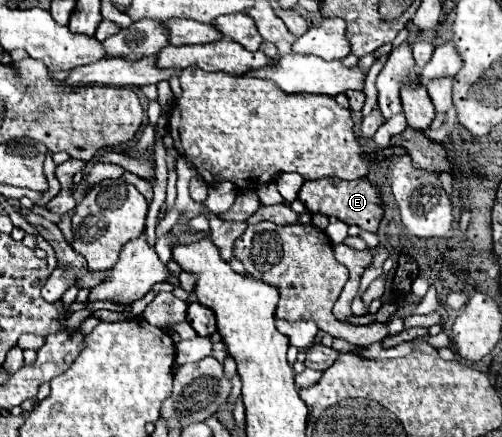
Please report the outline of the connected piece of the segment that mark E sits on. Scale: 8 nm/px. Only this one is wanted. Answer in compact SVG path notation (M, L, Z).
M321 179L321 181L305 181L301 191L299 191L299 197L297 197L307 213L315 215L315 213L321 213L321 215L335 215L339 221L347 223L347 225L357 225L365 231L371 231L375 233L377 231L377 225L383 217L383 209L381 209L381 199L379 199L379 191L367 181L367 179L355 179L355 181L345 181L345 179Z

